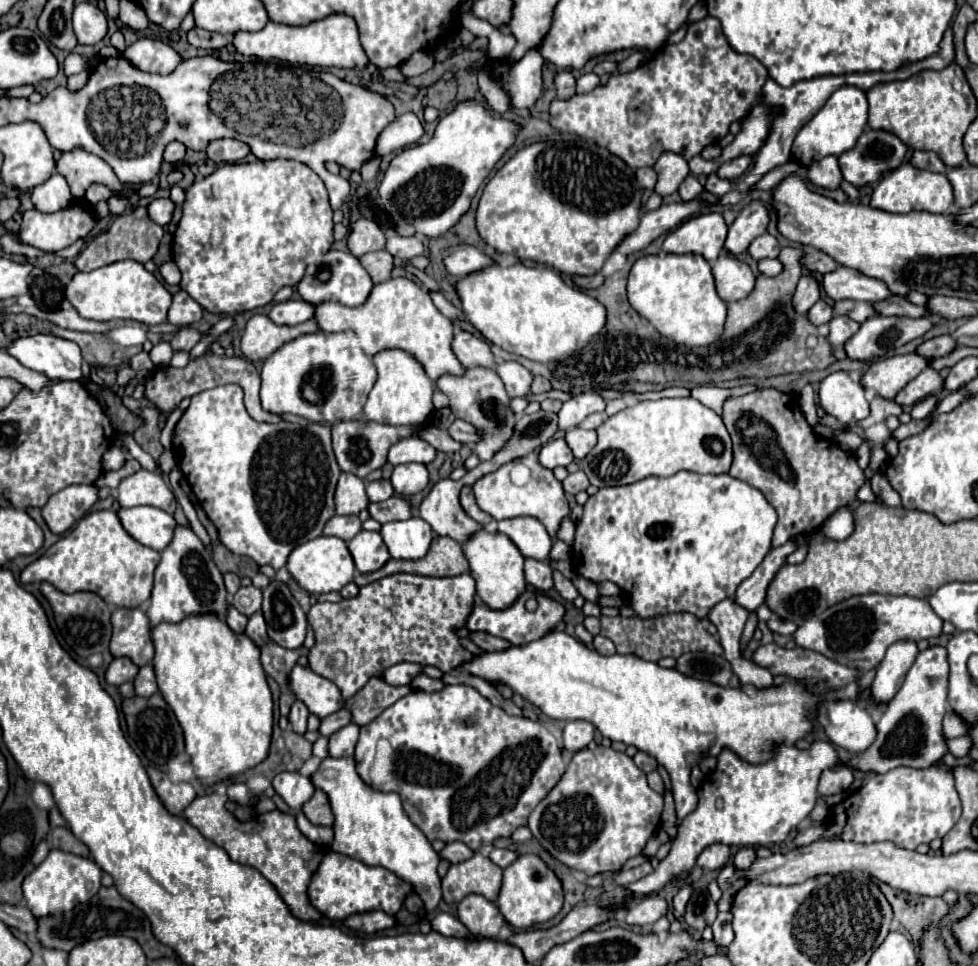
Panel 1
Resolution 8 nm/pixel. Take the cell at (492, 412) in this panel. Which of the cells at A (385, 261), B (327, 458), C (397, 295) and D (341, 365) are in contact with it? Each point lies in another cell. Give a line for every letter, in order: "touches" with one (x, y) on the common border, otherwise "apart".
A: apart
B: apart
C: touches (450, 373)
D: apart

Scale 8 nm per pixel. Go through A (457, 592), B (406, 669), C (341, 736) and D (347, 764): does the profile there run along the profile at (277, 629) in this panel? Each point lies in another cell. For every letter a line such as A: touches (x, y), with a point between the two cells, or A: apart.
A: touches (307, 619)
B: apart
C: apart
D: apart

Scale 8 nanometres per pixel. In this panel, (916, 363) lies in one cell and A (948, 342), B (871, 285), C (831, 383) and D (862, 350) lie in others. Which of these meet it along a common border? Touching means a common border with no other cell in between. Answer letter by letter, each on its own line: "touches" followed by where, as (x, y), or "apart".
A: touches (923, 355)
B: apart
C: touches (862, 386)
D: touches (871, 364)

